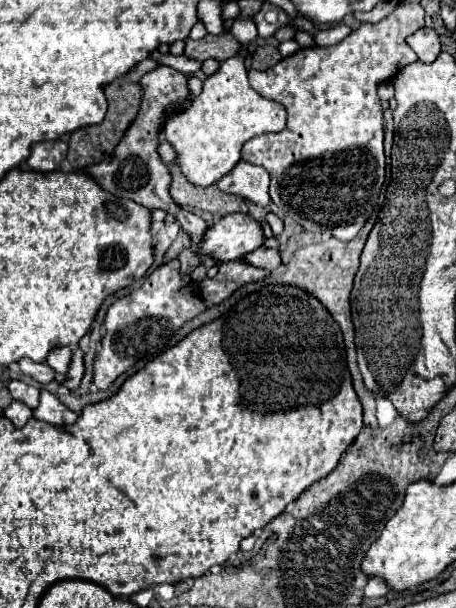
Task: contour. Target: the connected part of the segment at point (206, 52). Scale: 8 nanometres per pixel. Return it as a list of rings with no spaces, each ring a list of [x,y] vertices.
[[[220,33],[220,35],[206,35],[200,41],[186,39],[186,57],[206,61],[206,59],[216,59],[216,61],[226,61],[234,55],[238,55],[242,45],[234,39],[234,35]]]

